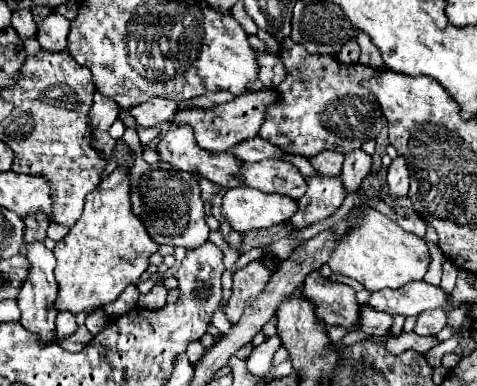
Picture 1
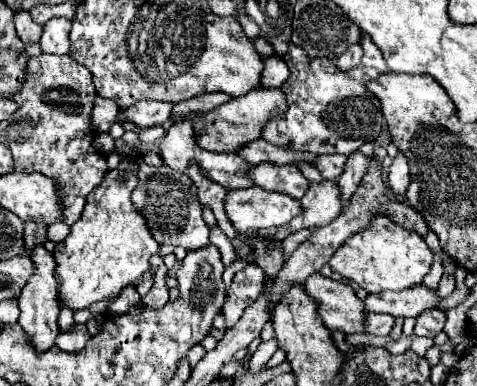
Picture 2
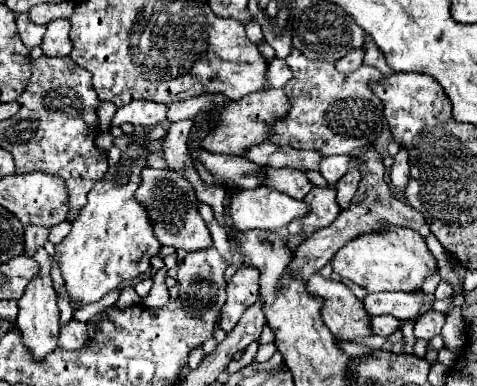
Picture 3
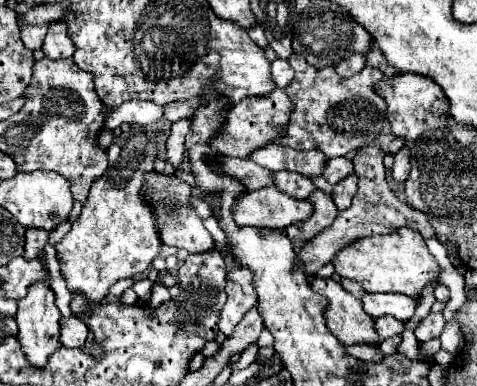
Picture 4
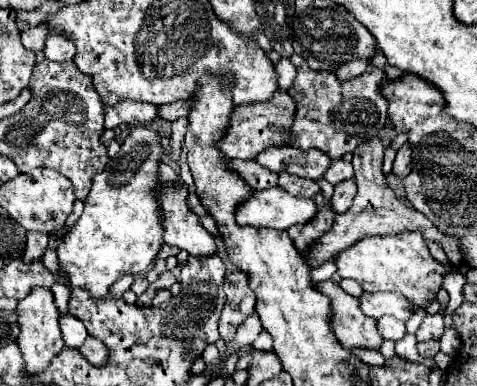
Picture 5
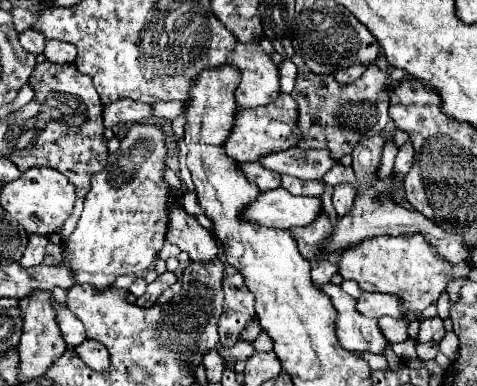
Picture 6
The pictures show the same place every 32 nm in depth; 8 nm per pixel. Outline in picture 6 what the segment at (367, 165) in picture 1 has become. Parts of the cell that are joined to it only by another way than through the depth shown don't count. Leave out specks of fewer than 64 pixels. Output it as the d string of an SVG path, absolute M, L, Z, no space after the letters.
M340 184L340 186L334 186L334 194L332 194L332 202L334 202L334 208L338 212L338 216L346 216L350 214L352 210L352 204L354 204L354 188L350 188L350 184Z

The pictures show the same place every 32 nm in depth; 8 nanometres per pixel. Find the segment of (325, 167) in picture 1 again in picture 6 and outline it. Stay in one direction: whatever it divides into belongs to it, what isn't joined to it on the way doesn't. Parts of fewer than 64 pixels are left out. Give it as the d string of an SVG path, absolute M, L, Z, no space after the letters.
M336 164L336 166L324 176L324 182L330 184L330 186L336 186L336 184L350 184L354 190L358 190L358 182L356 182L354 170L352 170L350 166L342 166L342 164Z

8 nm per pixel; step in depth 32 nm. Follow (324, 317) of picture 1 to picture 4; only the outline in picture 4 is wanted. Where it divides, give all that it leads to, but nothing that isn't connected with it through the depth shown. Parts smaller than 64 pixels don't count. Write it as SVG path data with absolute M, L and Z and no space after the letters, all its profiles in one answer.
M312 278L312 290L330 300L326 310L326 322L330 332L344 344L378 344L380 336L374 328L374 320L360 308L360 300L346 292L338 282Z

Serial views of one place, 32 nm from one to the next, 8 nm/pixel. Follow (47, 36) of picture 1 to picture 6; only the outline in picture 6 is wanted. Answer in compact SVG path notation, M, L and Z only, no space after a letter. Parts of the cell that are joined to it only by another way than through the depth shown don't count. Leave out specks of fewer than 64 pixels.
M48 40L46 50L44 50L46 60L54 64L74 64L76 60L76 46L60 40Z

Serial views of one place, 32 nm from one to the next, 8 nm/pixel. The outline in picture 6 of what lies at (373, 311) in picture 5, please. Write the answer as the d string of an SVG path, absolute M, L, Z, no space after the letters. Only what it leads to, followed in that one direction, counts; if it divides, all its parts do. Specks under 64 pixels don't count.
M362 292L356 304L356 310L362 316L368 318L380 318L380 316L392 316L402 318L400 304L396 304L396 296L384 296L384 294L368 294Z

